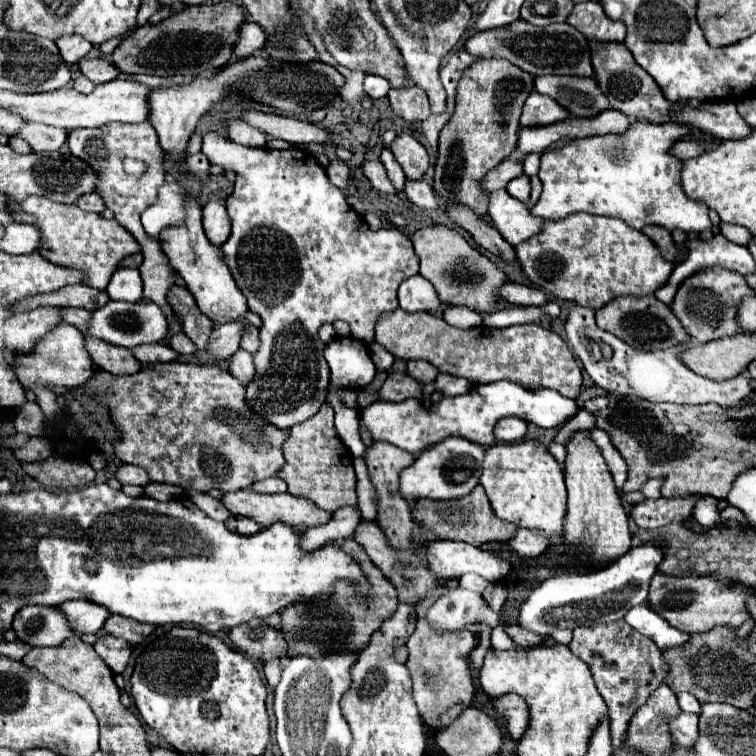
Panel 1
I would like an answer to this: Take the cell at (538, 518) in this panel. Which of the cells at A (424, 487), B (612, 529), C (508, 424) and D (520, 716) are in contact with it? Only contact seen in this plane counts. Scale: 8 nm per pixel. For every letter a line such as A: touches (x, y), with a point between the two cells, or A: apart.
A: touches (481, 465)
B: touches (566, 501)
C: touches (509, 442)
D: apart

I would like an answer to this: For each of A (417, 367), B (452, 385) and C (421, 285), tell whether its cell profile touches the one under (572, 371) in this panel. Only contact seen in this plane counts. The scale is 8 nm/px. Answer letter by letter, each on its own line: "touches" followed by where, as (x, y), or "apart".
A: touches (426, 360)
B: touches (457, 376)
C: touches (417, 312)

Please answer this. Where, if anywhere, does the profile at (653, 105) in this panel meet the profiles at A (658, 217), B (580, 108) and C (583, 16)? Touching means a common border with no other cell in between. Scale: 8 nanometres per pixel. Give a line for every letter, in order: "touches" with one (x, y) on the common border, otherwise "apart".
A: touches (655, 123)
B: touches (601, 91)
C: touches (606, 41)

